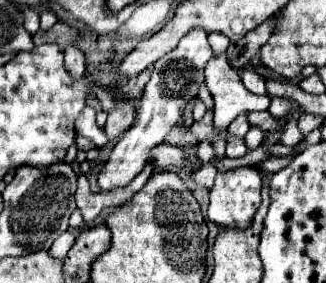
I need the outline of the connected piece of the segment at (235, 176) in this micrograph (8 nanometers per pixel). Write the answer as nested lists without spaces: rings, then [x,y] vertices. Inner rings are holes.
[[[237,167],[221,171],[211,187],[211,203],[207,209],[209,221],[223,227],[247,227],[261,205],[261,173],[257,167]]]

